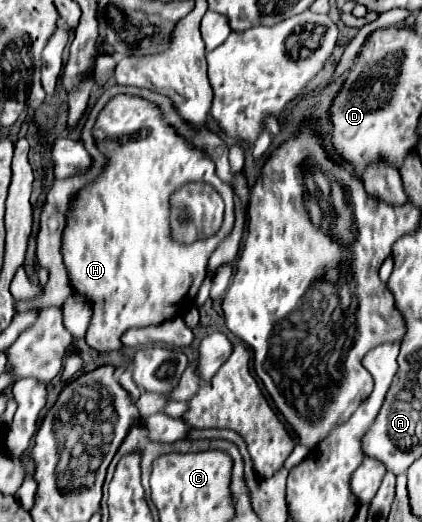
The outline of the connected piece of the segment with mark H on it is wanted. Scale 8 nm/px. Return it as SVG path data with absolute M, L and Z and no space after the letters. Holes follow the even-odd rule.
M115 95L107 101L103 111L99 113L93 125L93 139L97 149L105 155L107 163L97 179L83 189L79 189L67 205L65 213L65 229L61 235L61 255L71 279L71 287L75 295L81 295L93 303L93 315L89 321L89 329L85 341L89 347L97 351L113 351L121 349L119 337L133 327L159 325L169 317L177 317L185 313L207 275L207 261L215 247L231 233L235 223L233 211L233 191L225 181L215 175L215 165L203 149L197 149L191 141L181 137L173 125L169 125L163 117L163 111L157 103L137 97L137 95ZM189 181L205 181L211 183L225 201L225 219L217 235L195 241L191 247L179 245L169 237L169 195Z

